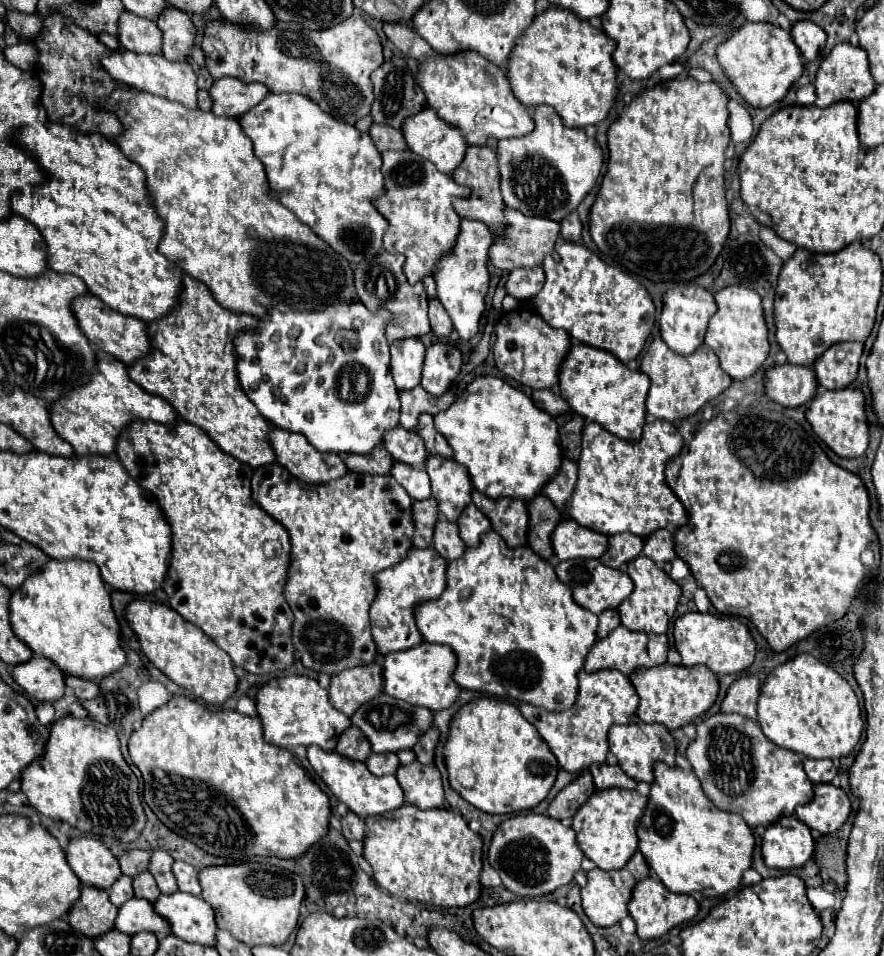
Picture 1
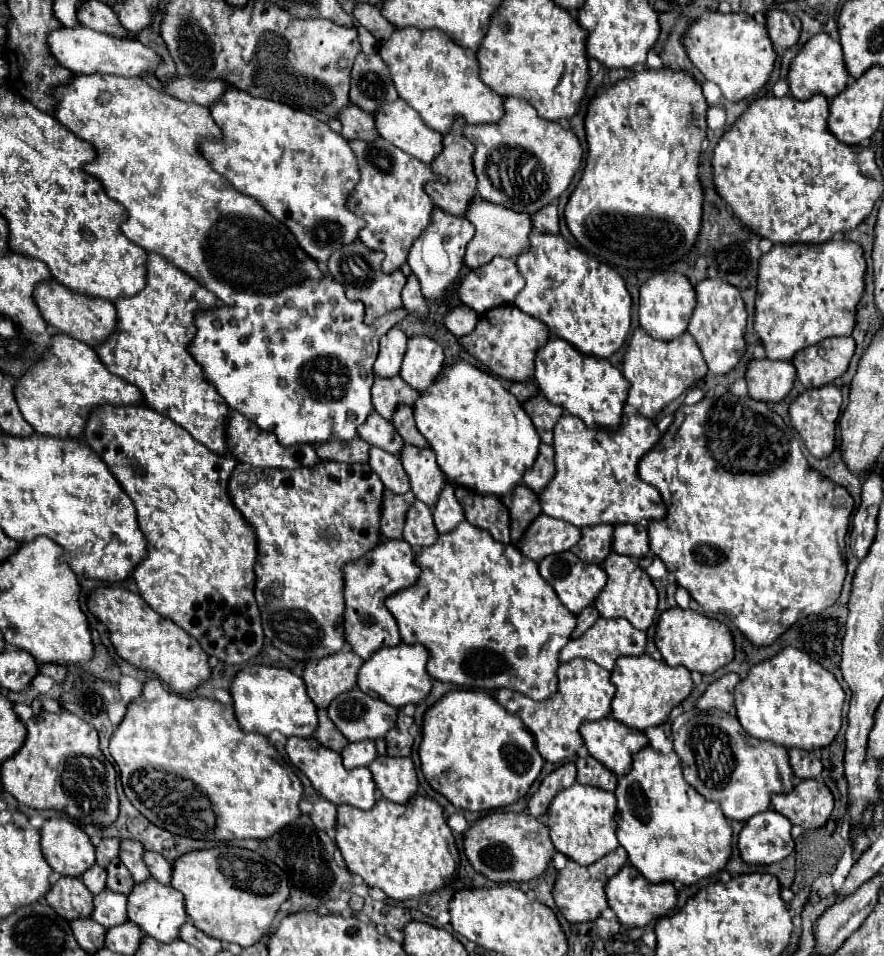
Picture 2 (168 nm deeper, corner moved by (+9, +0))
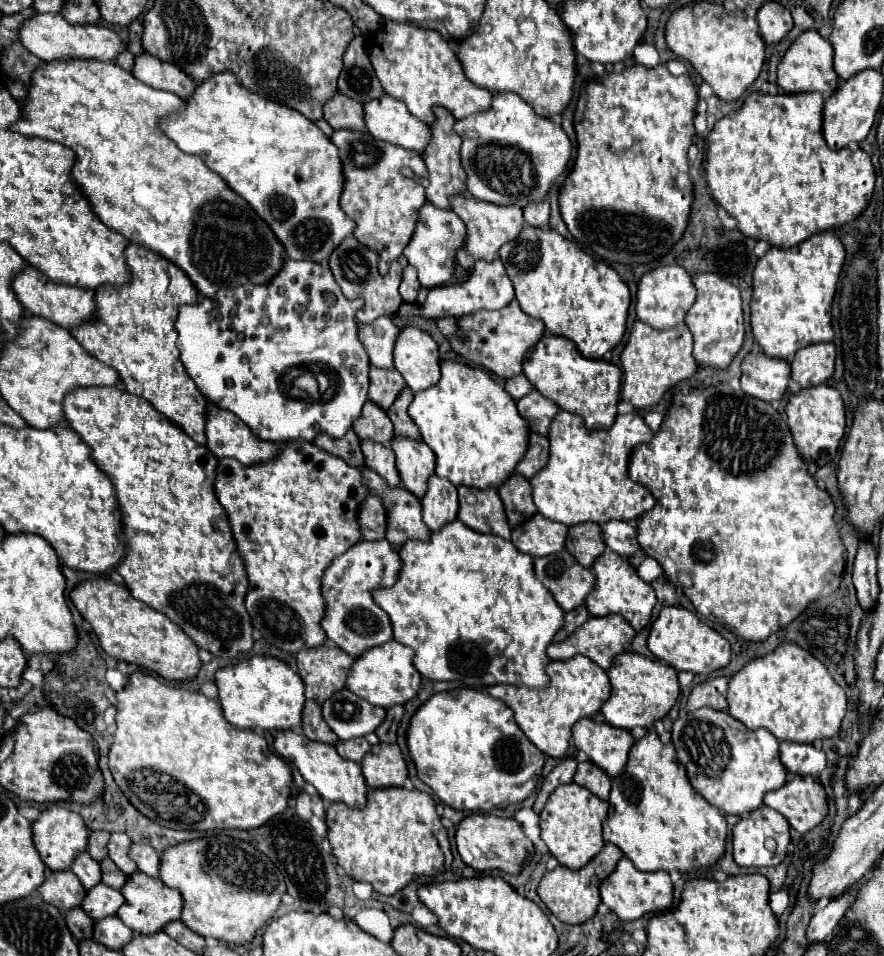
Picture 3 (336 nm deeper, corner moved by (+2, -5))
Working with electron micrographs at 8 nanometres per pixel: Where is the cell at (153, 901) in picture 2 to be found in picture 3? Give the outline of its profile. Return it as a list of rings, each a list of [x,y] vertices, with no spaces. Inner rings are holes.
[[[132,872],[132,876],[126,876],[126,884],[122,886],[124,904],[120,906],[120,912],[116,914],[132,932],[136,934],[154,934],[164,928],[164,924],[180,918],[182,898],[180,892],[174,888],[168,888],[158,878],[144,876],[144,872]]]

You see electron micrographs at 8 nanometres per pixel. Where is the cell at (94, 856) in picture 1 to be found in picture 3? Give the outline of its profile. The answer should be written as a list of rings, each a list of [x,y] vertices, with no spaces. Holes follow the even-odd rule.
[[[48,806],[32,822],[32,840],[34,840],[34,846],[36,846],[42,862],[50,870],[66,870],[66,868],[70,868],[70,864],[74,862],[74,858],[80,852],[86,852],[88,830],[84,826],[84,820],[76,812],[62,808],[62,806]]]

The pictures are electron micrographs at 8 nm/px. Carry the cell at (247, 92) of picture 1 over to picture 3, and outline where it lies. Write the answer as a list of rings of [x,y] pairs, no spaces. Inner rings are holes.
[[[142,52],[134,58],[134,68],[132,74],[136,76],[136,80],[150,84],[152,88],[158,90],[168,90],[174,92],[180,98],[188,98],[196,86],[194,80],[190,80],[190,76],[182,70],[176,68],[174,64],[168,64],[156,56],[152,56],[150,52]]]

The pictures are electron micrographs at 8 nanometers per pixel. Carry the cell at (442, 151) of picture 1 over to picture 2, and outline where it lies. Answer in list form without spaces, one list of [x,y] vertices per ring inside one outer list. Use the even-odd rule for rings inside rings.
[[[403,99],[383,105],[375,115],[379,135],[409,155],[431,163],[441,153],[441,133],[433,131]]]

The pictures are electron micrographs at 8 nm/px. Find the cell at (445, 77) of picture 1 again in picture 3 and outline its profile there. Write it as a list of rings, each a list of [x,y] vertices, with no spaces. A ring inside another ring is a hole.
[[[386,20],[384,28],[376,36],[368,38],[368,56],[386,94],[402,100],[406,108],[422,122],[432,124],[432,106],[446,108],[456,120],[484,112],[492,102],[492,92],[472,84],[454,54],[450,42],[446,42],[438,32],[426,30],[408,22],[396,24]]]

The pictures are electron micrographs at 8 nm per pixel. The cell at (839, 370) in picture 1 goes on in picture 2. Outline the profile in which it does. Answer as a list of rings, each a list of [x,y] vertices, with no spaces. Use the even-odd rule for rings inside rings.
[[[829,337],[793,357],[797,379],[807,387],[825,387],[847,371],[853,357],[853,337]]]

